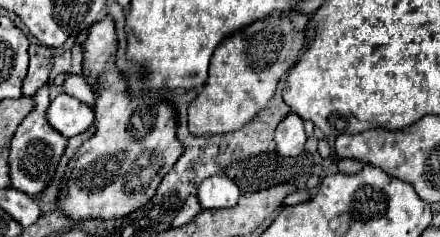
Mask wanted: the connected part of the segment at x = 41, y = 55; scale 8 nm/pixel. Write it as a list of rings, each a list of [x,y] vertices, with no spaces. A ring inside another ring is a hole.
[[[32,43],[29,46],[28,75],[24,79],[24,95],[34,95],[40,87],[50,81],[50,71],[54,65],[54,55],[44,45]]]

